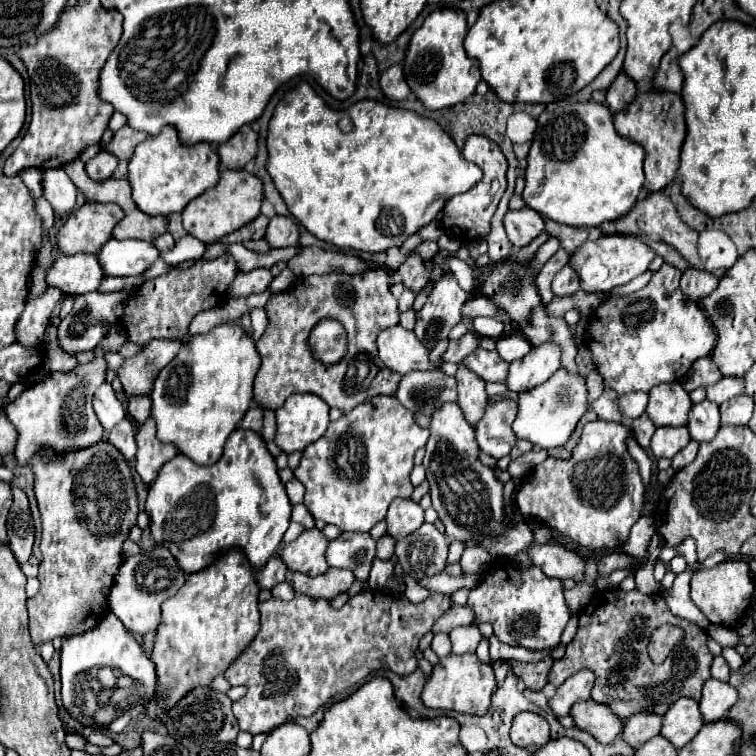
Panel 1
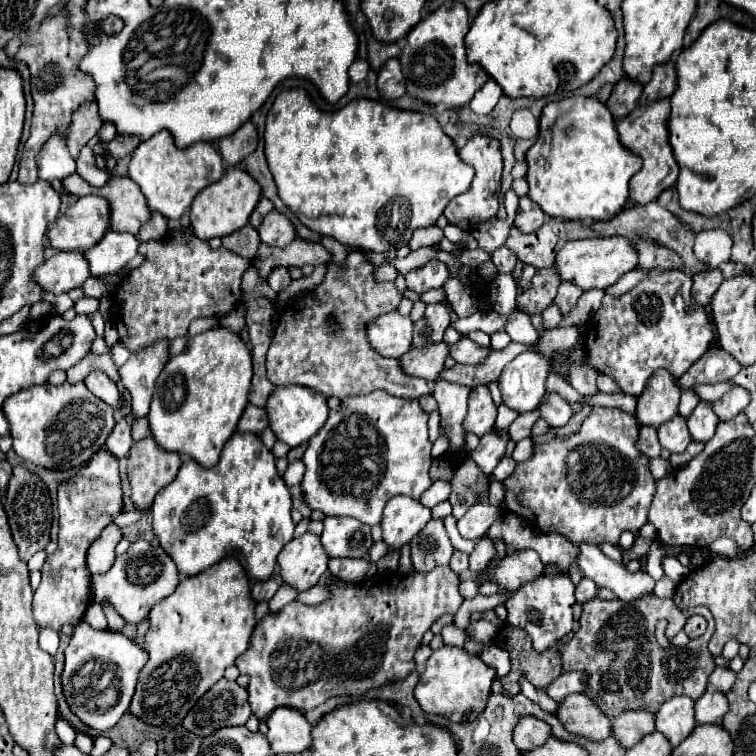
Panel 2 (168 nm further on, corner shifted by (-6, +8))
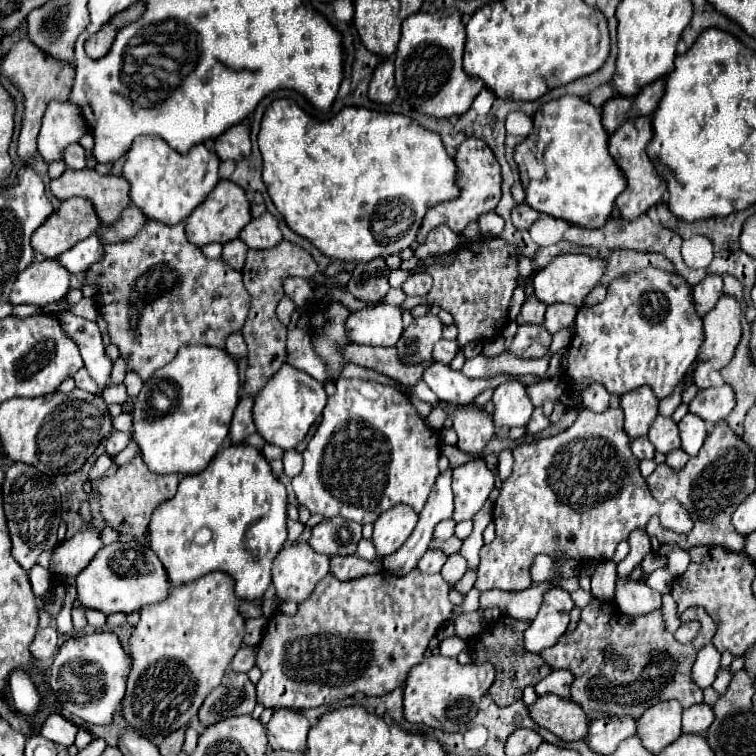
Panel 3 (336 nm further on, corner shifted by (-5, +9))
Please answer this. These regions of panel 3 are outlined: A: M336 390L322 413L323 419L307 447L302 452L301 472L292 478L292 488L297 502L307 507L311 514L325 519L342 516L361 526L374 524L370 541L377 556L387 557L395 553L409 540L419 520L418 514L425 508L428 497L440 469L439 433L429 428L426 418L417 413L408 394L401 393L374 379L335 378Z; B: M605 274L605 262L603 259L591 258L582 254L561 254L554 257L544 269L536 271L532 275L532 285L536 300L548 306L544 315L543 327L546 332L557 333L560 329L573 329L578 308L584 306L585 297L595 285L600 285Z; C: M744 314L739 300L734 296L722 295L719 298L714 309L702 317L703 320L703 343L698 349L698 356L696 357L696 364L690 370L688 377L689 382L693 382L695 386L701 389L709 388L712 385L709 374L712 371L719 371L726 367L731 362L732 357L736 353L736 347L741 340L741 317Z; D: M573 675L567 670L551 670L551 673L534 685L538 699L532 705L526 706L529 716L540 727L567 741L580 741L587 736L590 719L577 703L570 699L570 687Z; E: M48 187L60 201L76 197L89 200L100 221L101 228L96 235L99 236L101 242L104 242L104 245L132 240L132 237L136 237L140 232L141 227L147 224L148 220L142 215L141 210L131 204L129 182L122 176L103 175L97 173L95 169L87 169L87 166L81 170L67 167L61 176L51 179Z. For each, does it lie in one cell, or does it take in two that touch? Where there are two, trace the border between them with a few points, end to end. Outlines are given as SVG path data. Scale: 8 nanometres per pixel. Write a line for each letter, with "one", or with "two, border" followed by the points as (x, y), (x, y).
A: two, border (417, 514), (408, 505), (399, 503), (385, 510), (374, 523)
B: two, border (548, 306), (556, 302), (563, 302), (574, 304), (578, 307)
C: one
D: two, border (538, 696), (551, 693), (562, 698), (569, 698)
E: two, border (130, 204), (112, 223), (101, 227)

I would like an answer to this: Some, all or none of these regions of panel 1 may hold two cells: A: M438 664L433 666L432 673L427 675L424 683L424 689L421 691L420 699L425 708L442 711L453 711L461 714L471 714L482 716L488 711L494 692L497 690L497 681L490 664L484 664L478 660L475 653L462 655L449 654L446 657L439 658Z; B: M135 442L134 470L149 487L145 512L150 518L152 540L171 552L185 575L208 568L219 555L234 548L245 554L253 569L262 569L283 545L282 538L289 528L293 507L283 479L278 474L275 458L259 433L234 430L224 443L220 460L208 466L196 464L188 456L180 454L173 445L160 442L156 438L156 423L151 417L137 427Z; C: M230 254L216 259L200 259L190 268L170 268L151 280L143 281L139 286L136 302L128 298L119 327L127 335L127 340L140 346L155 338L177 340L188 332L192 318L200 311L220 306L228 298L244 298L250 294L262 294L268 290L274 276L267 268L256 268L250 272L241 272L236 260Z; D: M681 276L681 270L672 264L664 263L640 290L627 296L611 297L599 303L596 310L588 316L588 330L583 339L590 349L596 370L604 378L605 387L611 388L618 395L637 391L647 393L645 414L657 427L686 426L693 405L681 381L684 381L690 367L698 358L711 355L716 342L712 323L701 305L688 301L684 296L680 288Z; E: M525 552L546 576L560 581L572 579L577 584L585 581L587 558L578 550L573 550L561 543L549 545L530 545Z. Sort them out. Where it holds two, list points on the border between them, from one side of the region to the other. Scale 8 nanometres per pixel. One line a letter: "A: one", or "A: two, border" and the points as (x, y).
A: one
B: two, border (179, 453), (157, 473), (153, 482), (148, 486)
C: two, border (239, 271), (229, 285), (226, 293), (228, 297)
D: two, border (680, 382), (662, 382), (655, 385), (647, 393)
E: one

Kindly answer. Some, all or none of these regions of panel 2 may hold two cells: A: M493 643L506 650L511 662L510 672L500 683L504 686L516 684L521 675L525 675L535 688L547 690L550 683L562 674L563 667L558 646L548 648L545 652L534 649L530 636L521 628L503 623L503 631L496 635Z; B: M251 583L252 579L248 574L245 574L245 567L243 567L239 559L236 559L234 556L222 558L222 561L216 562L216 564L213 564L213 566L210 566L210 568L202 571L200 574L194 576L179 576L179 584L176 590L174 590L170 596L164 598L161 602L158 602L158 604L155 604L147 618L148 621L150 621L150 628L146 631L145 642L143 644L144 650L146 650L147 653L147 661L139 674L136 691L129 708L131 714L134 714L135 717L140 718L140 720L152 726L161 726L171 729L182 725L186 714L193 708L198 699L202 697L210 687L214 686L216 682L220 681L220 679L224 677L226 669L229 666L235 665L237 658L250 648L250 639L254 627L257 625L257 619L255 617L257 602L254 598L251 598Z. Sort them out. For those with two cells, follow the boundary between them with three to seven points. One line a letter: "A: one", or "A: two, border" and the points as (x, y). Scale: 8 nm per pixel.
A: one
B: one

